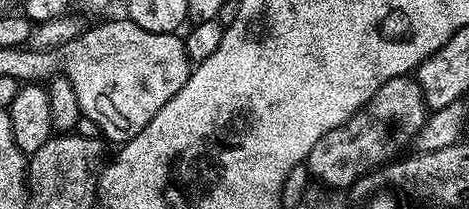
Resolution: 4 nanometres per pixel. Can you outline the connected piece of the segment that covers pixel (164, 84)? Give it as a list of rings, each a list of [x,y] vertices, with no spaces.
[[[129,17],[110,19],[99,27],[90,27],[83,30],[72,41],[65,43],[60,49],[64,74],[72,81],[72,89],[76,89],[76,101],[80,101],[80,109],[84,115],[92,117],[96,125],[100,125],[103,136],[107,140],[115,139],[115,144],[128,142],[188,81],[192,64],[186,56],[186,46],[177,34],[148,33],[140,29]]]

